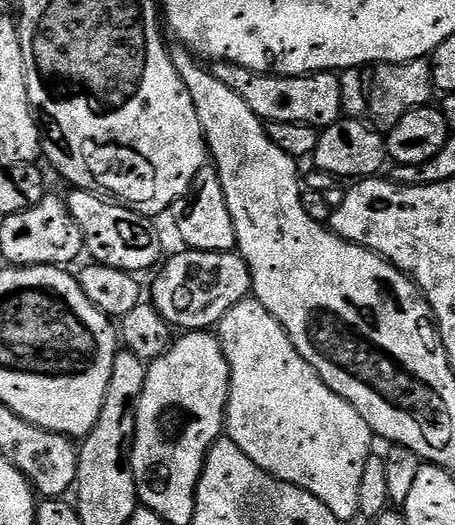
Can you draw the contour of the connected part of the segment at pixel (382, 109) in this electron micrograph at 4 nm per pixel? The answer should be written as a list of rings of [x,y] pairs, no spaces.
[[[427,60],[403,61],[401,65],[377,63],[361,69],[349,69],[339,74],[344,89],[343,112],[373,126],[391,127],[402,120],[411,109],[427,106],[434,94],[432,67]]]

